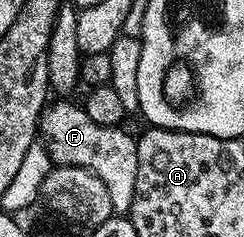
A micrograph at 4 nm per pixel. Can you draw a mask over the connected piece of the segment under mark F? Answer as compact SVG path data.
M57 99L54 105L45 109L41 117L40 144L44 145L49 157L57 165L74 165L80 169L90 169L103 183L111 195L114 214L128 214L134 199L134 185L137 178L136 136L124 133L124 128L115 125L100 125L91 119L88 108L72 105L72 100Z

